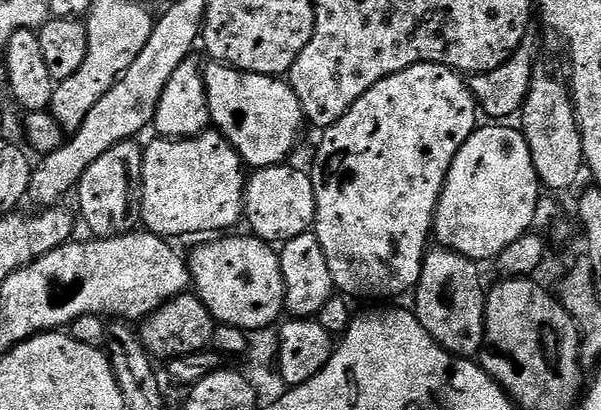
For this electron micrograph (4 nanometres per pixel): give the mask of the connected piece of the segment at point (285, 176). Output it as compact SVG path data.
M281 165L278 167L262 167L256 170L253 170L251 174L247 176L246 186L244 189L244 214L243 218L248 219L248 223L252 228L250 228L251 234L255 238L260 239L263 243L269 245L283 245L289 243L294 237L302 237L303 235L309 234L313 230L315 221L316 221L316 198L314 197L314 185L312 184L312 176L307 170L299 171L296 167L288 167L289 165Z

